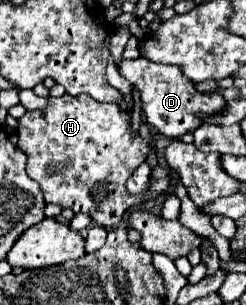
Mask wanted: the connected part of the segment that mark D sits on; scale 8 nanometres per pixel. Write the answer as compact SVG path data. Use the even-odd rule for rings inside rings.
M138 57L134 61L122 61L118 65L118 71L140 91L142 109L146 113L148 125L156 129L158 133L176 139L184 133L194 133L196 127L200 127L202 117L200 115L212 115L224 111L224 97L218 93L200 93L196 91L194 83L180 73L180 67L174 65L156 65L144 57Z

